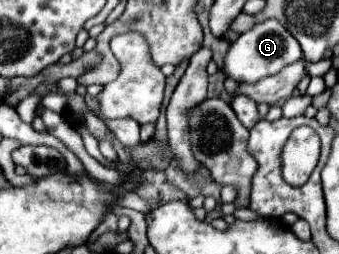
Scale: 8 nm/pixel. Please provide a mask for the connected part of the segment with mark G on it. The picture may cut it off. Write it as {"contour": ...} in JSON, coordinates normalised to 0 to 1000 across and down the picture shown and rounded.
{"contour":[[[788,75],[758,91],[740,122],[699,146],[699,161],[681,169],[664,232],[658,232],[658,287],[664,303],[699,319],[699,327],[752,327],[776,303],[823,287],[835,264],[870,248],[894,224],[894,201],[876,169],[876,154],[829,98],[817,75]]]}

